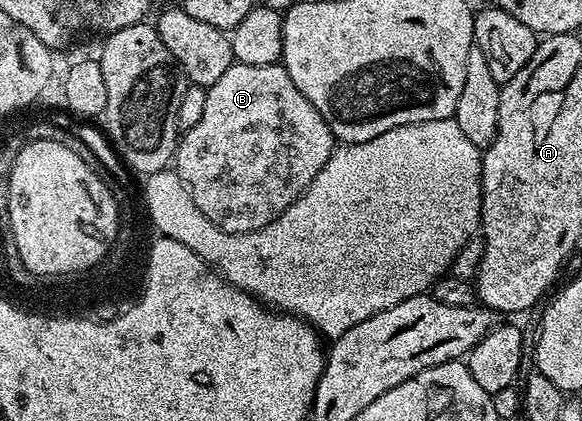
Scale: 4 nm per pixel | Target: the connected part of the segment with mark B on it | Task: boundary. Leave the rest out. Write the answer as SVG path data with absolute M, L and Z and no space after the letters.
M235 62L228 68L228 72L224 72L224 76L220 76L220 80L216 80L216 84L208 87L204 100L204 113L200 115L197 124L192 124L192 128L185 130L179 137L178 149L174 152L172 166L180 176L180 180L188 188L188 192L192 196L192 204L196 204L196 208L200 208L200 212L204 212L204 216L208 216L208 220L212 220L212 224L216 224L229 234L243 234L244 232L256 232L260 228L272 224L272 220L276 220L276 216L283 214L306 191L308 184L312 184L312 180L316 180L316 172L320 172L320 168L324 168L324 164L328 164L335 149L336 139L334 133L328 128L324 116L320 116L320 112L316 112L316 108L312 108L312 100L308 100L308 96L304 96L304 92L300 92L300 88L296 88L296 84L292 84L292 76L288 76L285 66Z

